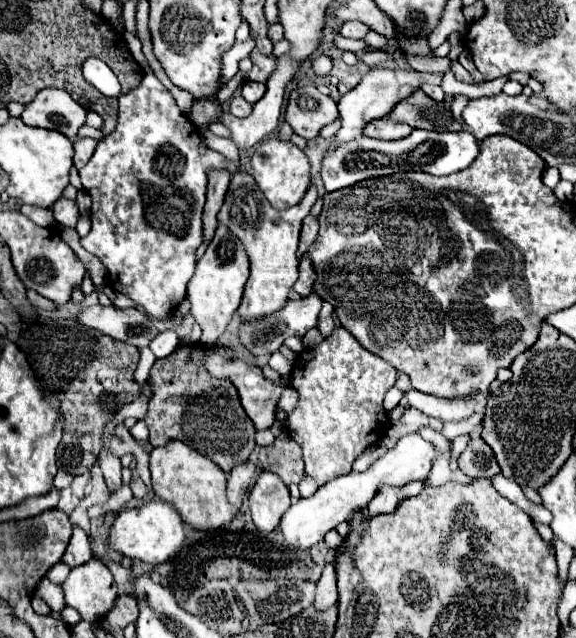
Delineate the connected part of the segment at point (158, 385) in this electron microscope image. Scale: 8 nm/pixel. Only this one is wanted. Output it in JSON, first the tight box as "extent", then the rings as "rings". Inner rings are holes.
{"extent":[144,345,256,473],"rings":[[[198,345],[178,347],[166,359],[156,359],[148,377],[152,399],[144,421],[150,429],[150,443],[154,447],[178,439],[206,455],[224,473],[230,473],[238,463],[244,463],[256,447],[256,429],[240,405],[236,387],[226,379],[210,377],[202,367],[202,359],[204,349]]]}

